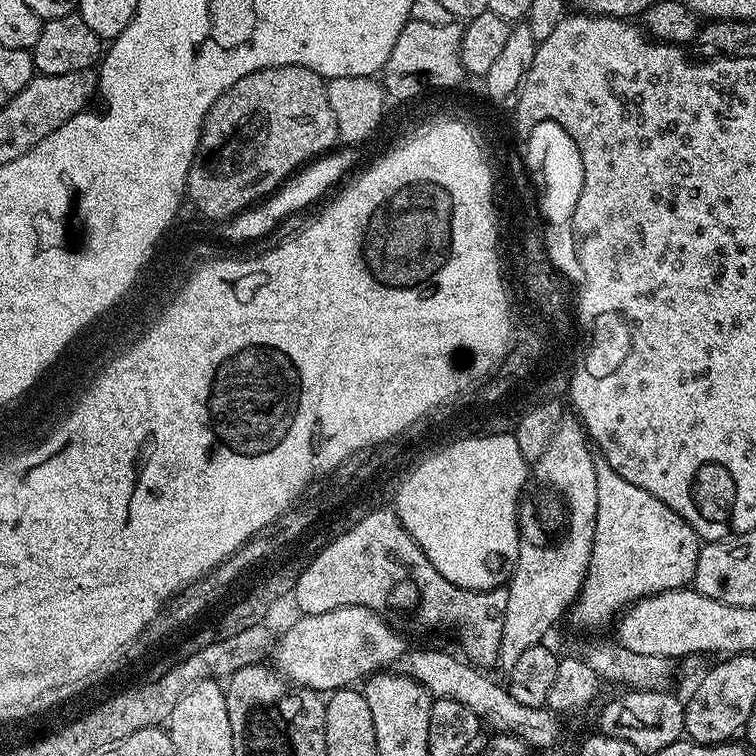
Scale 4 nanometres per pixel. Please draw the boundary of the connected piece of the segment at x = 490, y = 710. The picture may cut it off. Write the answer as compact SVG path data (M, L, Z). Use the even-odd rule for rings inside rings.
M416 648L405 651L398 661L398 671L417 680L433 697L447 698L454 702L462 702L474 714L488 724L496 734L507 734L518 738L529 749L552 748L560 740L561 717L548 709L547 706L525 706L509 694L507 687L488 677L487 671L481 670L467 659L459 660L448 652L439 652L436 648Z

